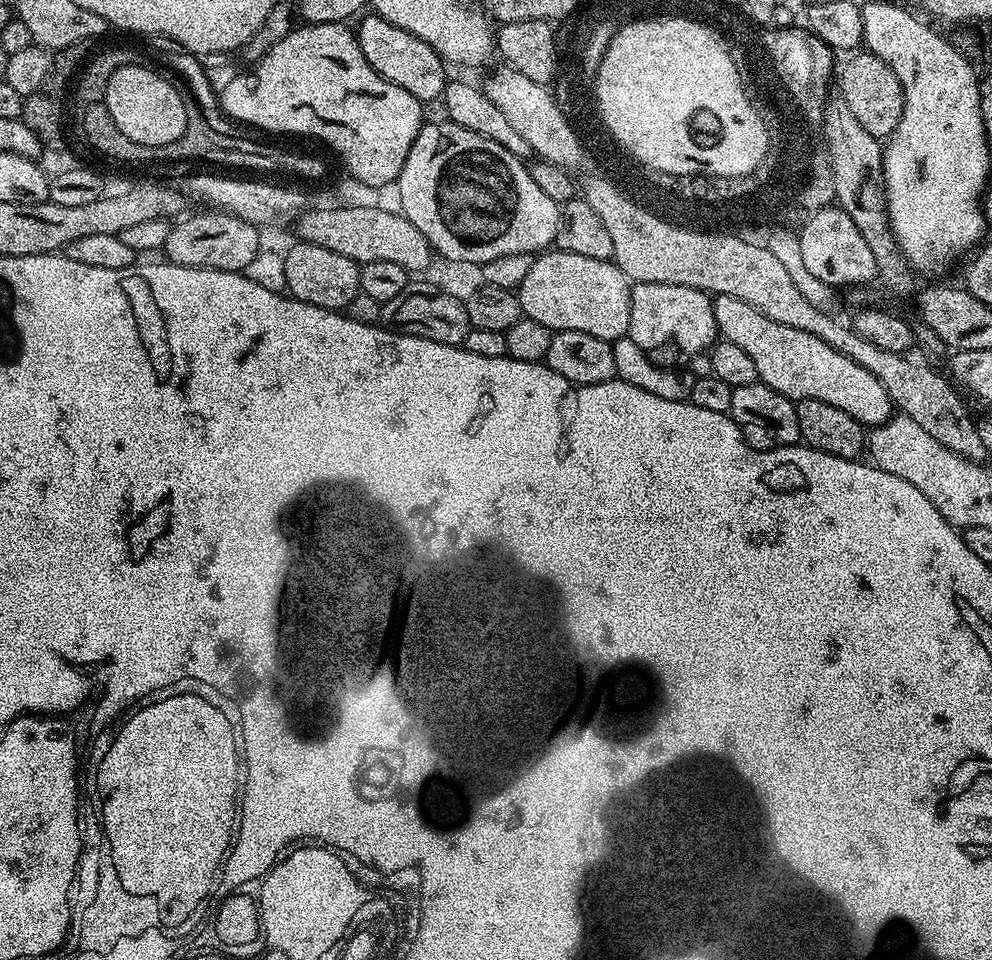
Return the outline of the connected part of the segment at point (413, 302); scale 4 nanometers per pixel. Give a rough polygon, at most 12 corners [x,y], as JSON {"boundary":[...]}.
{"boundary":[[425,282],[381,304],[403,336],[463,345],[465,301]]}

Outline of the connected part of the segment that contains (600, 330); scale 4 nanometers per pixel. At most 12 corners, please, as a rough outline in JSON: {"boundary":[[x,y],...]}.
{"boundary":[[537,255],[520,310],[553,332],[628,334],[632,284],[615,263]]}

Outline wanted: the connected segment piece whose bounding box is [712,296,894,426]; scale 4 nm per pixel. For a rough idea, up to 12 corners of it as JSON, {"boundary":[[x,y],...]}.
{"boundary":[[713,299],[716,331],[790,401],[865,426],[892,419],[886,386],[822,338]]}

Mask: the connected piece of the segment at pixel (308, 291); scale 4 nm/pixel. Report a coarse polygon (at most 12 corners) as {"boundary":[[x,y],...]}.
{"boundary":[[320,245],[283,253],[286,292],[344,310],[361,295],[360,264]]}

